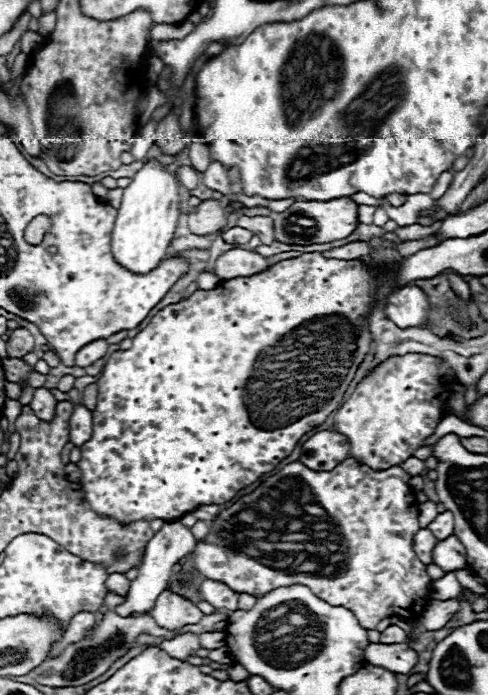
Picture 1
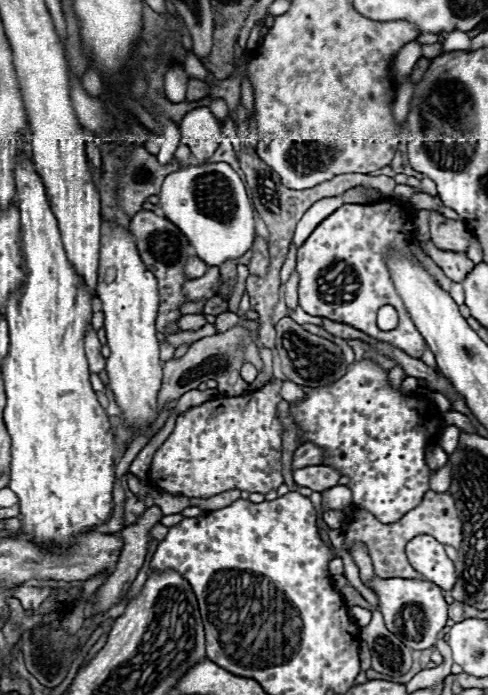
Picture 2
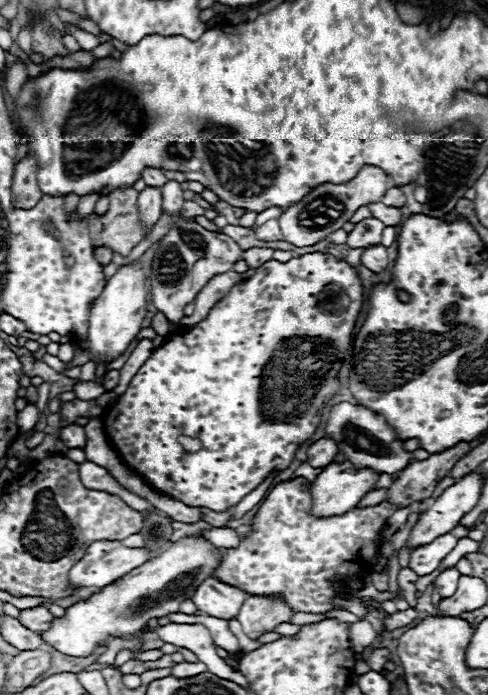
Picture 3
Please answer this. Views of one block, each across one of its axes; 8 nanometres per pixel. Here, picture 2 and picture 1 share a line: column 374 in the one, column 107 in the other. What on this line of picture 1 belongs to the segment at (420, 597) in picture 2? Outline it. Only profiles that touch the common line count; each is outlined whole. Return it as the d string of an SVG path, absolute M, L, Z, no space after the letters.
M110 574L106 578L106 590L114 592L118 596L128 596L130 590L130 580L126 578L126 574Z

